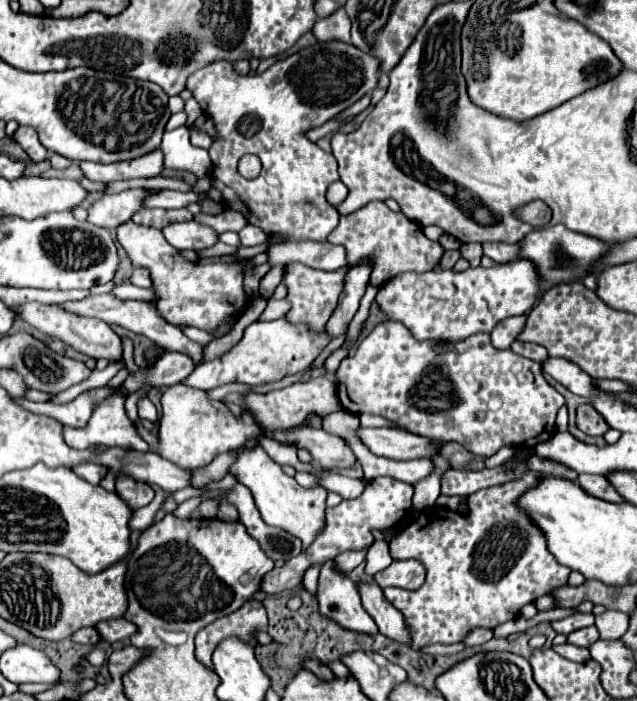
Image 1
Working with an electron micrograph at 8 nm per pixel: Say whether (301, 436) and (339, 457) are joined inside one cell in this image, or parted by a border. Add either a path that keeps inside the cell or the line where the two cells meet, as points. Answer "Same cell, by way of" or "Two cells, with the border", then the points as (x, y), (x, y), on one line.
Same cell, by way of (326, 453)

